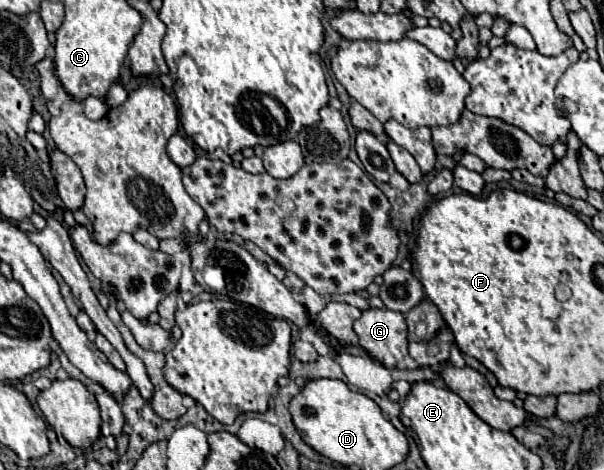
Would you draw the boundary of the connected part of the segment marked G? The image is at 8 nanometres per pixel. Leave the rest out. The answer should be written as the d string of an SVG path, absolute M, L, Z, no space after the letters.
M369 308L355 320L353 330L359 336L359 346L389 370L407 356L407 324L401 312Z

